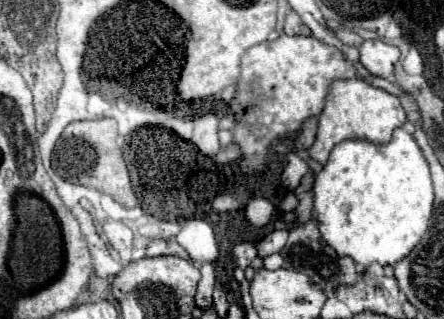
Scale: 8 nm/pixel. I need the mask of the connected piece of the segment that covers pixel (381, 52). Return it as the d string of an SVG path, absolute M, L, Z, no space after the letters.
M366 40L360 46L360 64L378 78L388 78L400 60L400 50L382 40Z

